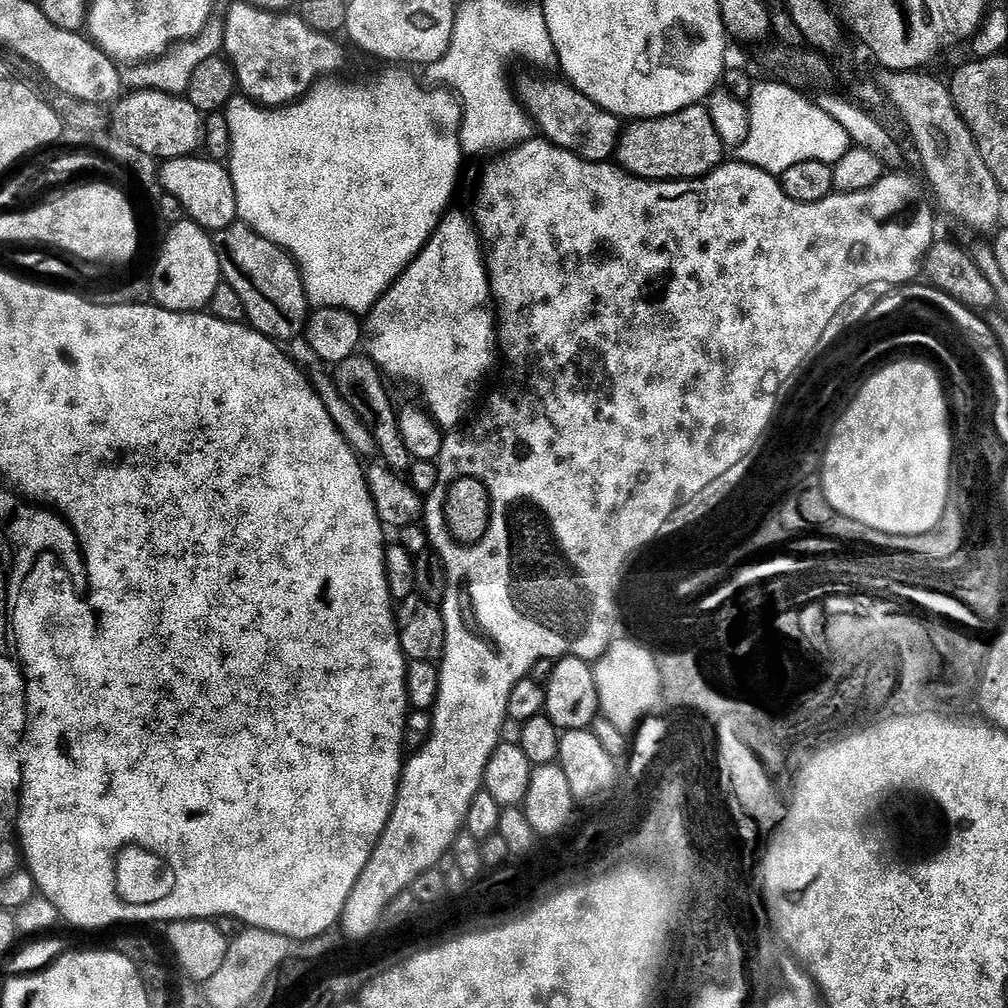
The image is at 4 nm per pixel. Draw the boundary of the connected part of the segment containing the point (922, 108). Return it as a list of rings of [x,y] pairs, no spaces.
[[[926,70],[883,71],[878,85],[904,118],[924,170],[933,203],[943,214],[972,232],[986,232],[999,223],[1003,197],[994,176],[978,153],[977,143],[954,106],[951,89]]]

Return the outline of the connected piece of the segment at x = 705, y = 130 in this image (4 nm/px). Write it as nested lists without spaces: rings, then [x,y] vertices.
[[[699,103],[686,110],[678,110],[678,114],[631,121],[620,133],[614,160],[625,172],[643,180],[696,180],[699,176],[706,176],[725,163],[724,155],[726,149],[722,138],[718,138],[718,130],[714,130],[714,122],[710,122],[707,107]]]

